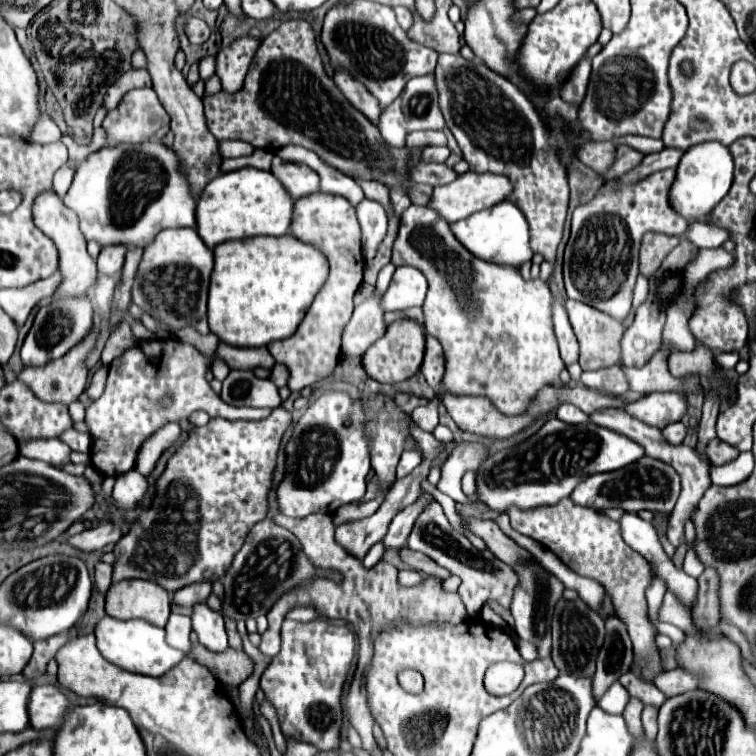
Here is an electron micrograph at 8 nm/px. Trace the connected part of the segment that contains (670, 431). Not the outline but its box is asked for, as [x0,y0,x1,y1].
[662,422,686,446]

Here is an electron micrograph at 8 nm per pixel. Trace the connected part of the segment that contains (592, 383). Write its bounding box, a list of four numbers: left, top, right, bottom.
[580,366,628,396]

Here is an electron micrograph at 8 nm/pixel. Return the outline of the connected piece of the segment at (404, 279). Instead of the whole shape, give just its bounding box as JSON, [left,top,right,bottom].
[382,266,428,312]

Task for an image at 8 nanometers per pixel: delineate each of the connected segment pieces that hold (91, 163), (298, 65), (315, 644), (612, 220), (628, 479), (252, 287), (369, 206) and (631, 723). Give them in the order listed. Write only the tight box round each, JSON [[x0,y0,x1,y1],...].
[[64,142,196,246],[202,20,412,188],[260,622,356,750],[564,168,688,320],[570,456,680,512],[208,234,328,346],[356,198,388,260],[624,698,644,734]]

